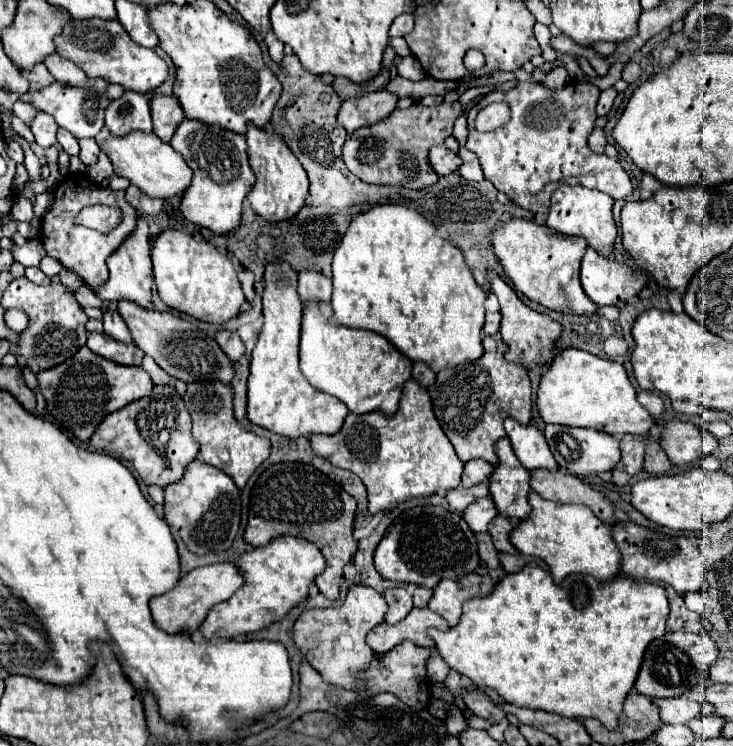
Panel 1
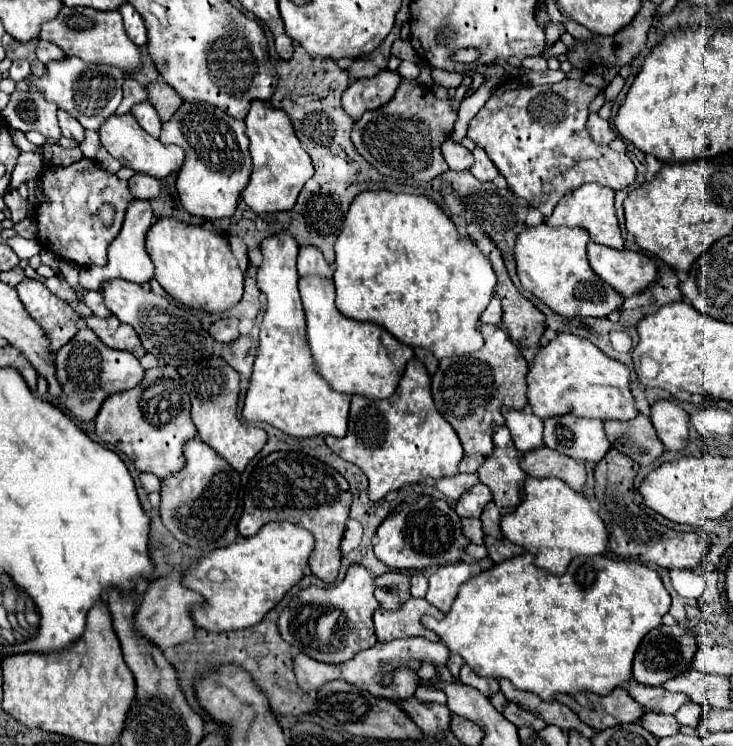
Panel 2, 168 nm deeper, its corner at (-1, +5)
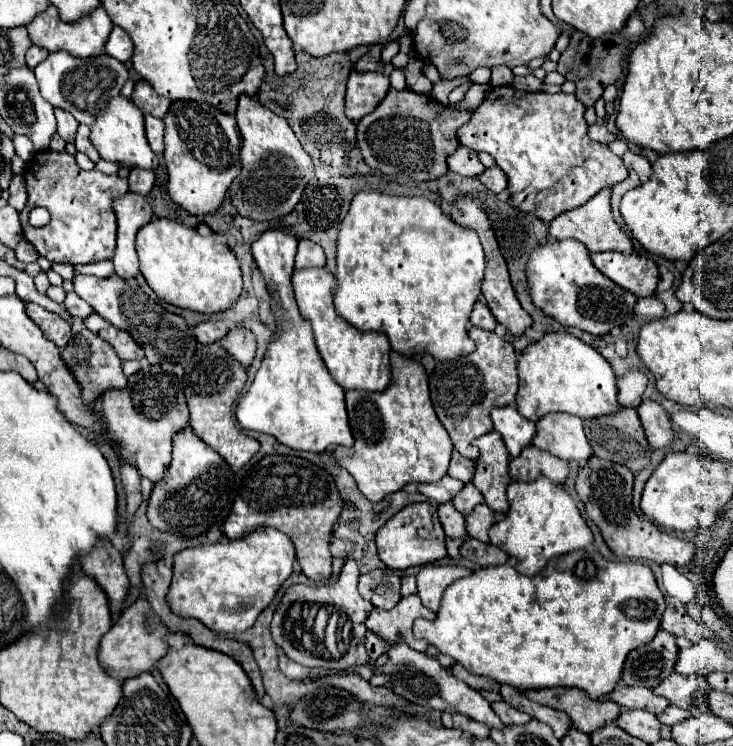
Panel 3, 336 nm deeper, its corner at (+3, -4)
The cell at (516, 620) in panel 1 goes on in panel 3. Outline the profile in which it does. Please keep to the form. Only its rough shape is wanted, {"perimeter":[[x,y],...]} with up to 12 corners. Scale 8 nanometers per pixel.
{"perimeter":[[597,550],[471,572],[413,624],[469,672],[613,692],[665,612]]}

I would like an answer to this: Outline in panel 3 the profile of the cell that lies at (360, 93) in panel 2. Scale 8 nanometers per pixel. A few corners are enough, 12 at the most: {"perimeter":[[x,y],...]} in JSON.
{"perimeter":[[353,70],[345,114],[359,122],[389,92],[389,78]]}

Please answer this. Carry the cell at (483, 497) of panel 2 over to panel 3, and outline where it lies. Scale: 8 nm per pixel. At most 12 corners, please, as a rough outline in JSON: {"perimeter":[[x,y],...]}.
{"perimeter":[[467,482],[453,498],[461,514],[469,514],[483,502],[481,492]]}

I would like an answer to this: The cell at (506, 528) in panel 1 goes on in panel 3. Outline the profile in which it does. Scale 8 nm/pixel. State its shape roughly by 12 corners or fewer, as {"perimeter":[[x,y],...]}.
{"perimeter":[[477,504],[465,516],[471,538],[489,542],[487,530],[495,514],[487,504]]}

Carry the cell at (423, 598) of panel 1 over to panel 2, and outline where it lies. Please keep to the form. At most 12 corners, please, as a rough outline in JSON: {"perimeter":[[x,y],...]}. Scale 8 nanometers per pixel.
{"perimeter":[[423,573],[411,577],[411,595],[425,597],[427,577]]}

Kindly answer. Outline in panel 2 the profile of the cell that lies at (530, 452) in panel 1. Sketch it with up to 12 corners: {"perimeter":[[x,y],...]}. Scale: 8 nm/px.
{"perimeter":[[503,407],[519,453],[545,445],[543,419]]}

